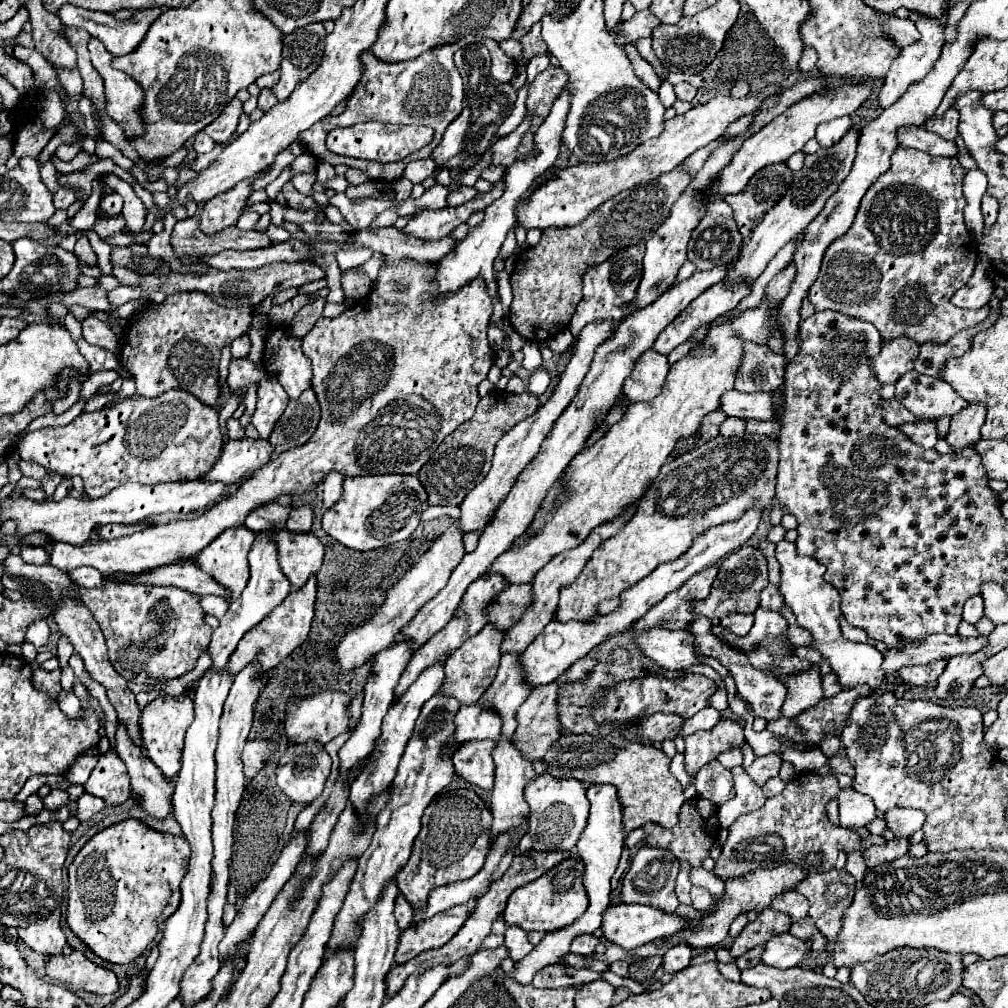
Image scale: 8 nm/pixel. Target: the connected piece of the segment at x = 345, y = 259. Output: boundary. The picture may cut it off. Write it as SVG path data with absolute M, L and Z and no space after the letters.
M341 249L337 251L339 265L363 265L371 257L369 249Z

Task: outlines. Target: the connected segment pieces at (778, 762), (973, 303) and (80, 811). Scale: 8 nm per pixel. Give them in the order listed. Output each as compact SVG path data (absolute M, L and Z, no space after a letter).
M769 753L769 755L765 755L765 757L757 757L757 759L753 761L753 765L747 769L747 773L749 773L749 777L761 787L761 785L765 785L767 779L779 775L781 765L783 765L781 755L779 755L779 753Z
M981 255L975 267L975 273L967 281L967 285L951 297L953 305L965 307L965 309L981 309L983 305L989 303L995 291L995 283L991 277L987 277L987 267L989 267L989 261Z
M83 793L79 799L77 799L77 819L79 821L87 821L91 819L95 813L99 813L103 809L105 801L101 797L95 797L91 793Z

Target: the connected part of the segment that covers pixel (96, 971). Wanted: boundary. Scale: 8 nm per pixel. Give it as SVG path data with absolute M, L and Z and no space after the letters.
M77 949L61 955L51 955L45 971L51 979L71 985L73 991L85 989L85 991L103 995L103 993L115 993L119 989L117 975L111 969L105 969L89 961Z

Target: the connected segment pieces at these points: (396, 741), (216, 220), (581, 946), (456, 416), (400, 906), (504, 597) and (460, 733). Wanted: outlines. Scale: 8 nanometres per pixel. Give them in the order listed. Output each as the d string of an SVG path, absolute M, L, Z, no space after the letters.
M431 665L431 669L425 669L417 681L407 689L407 693L403 693L403 697L395 699L391 703L391 709L387 711L387 717L383 717L383 727L381 727L381 737L377 741L377 747L375 747L375 753L371 755L371 761L369 765L363 769L363 773L357 777L357 781L351 785L351 801L355 805L355 809L359 813L365 813L365 803L375 795L379 793L381 789L389 787L391 781L395 779L395 769L399 767L399 761L401 761L401 755L403 755L403 749L413 733L413 727L415 727L415 721L419 717L419 711L423 707L423 703L427 699L431 699L437 691L439 691L439 685L443 685L443 665Z
M245 179L239 185L235 185L235 189L229 189L227 193L221 193L219 197L213 197L211 201L207 201L201 213L201 225L199 225L205 235L213 235L237 223L239 213L245 207L245 199L253 191L249 183L251 179Z
M583 933L583 935L575 937L575 941L571 943L571 951L573 951L573 953L581 953L581 955L589 955L589 953L595 951L597 945L599 945L599 939L597 939L595 935Z
M411 259L397 261L395 265L383 265L377 277L377 285L365 297L365 301L351 305L339 317L319 317L315 327L307 333L307 337L303 337L303 353L313 361L313 391L317 393L317 399L321 403L321 419L317 431L305 445L283 451L263 469L259 469L251 479L243 481L233 497L203 511L197 519L179 519L167 525L155 525L141 533L113 541L89 539L83 547L55 543L51 547L51 563L65 573L71 573L83 565L95 567L103 575L117 571L139 573L147 569L145 563L171 565L197 555L225 529L245 525L245 519L253 509L273 503L279 495L285 493L303 495L307 491L315 491L331 471L339 471L345 477L377 473L415 475L431 457L431 453L441 445L441 441L475 413L479 401L477 385L487 377L497 359L497 353L491 349L487 339L493 301L487 293L483 277L469 281L453 295L433 297L429 287L435 285L437 265L439 263L419 263Z
M401 893L397 895L397 901L395 901L395 919L397 919L399 929L407 929L413 919L413 907Z
M531 583L509 585L489 607L489 621L493 621L499 629L509 629L511 625L521 621L531 601L533 601Z
M463 705L455 715L457 731L453 735L453 751L459 743L469 739L499 739L501 719L495 709L483 709L483 705Z

